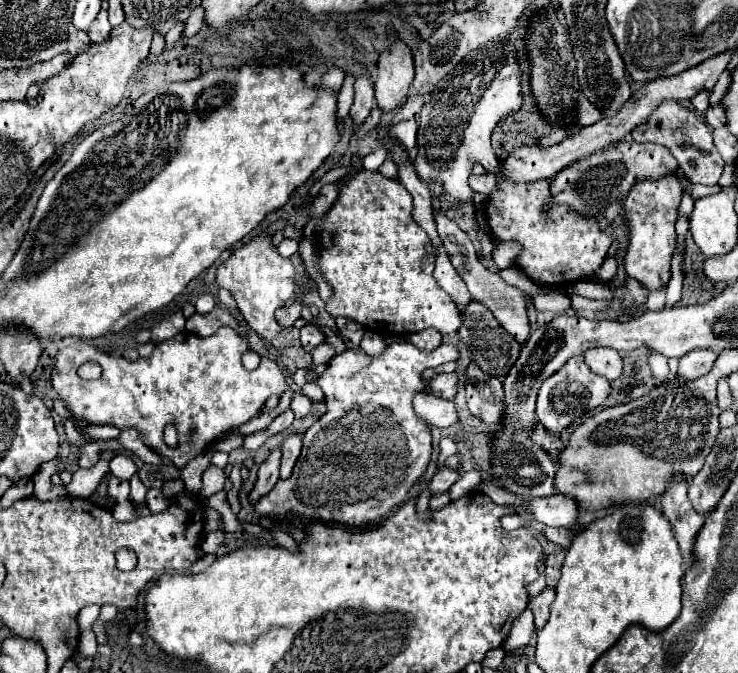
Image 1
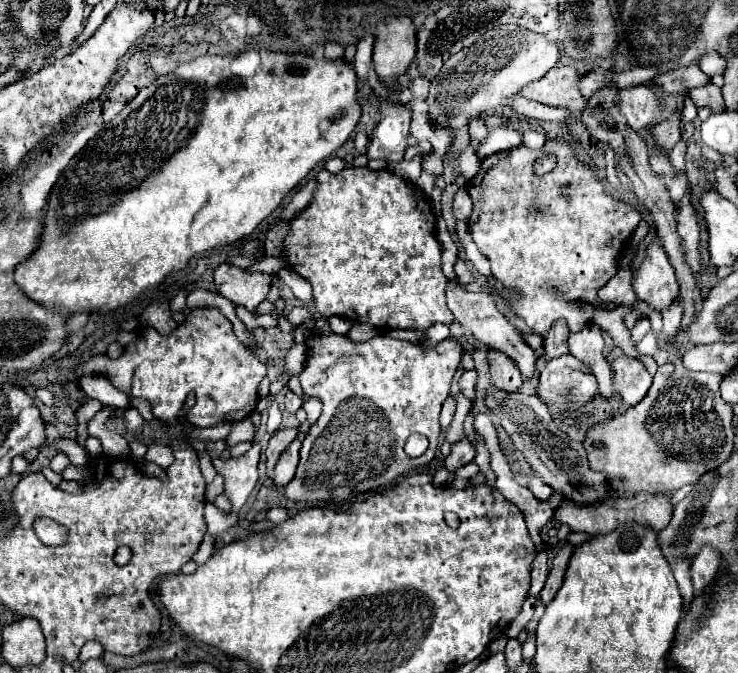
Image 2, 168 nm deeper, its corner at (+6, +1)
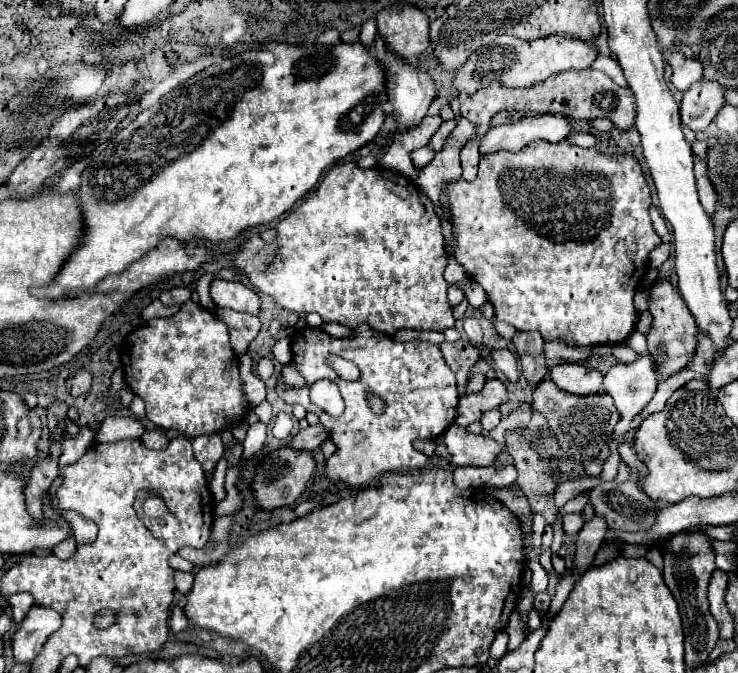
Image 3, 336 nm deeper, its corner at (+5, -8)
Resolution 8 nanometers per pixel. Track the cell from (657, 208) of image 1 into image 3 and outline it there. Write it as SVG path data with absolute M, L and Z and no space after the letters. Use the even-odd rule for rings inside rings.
M658 278L650 288L648 312L652 314L652 330L648 332L648 354L656 360L656 370L660 372L660 380L668 378L670 374L682 370L696 350L696 336L698 328L694 316L690 314L688 306L682 302L678 290L670 284L668 278Z

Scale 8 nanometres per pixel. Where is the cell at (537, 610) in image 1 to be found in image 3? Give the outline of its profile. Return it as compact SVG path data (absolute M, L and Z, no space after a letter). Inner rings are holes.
M594 516L590 522L586 522L582 526L582 530L576 534L576 554L572 560L572 574L580 576L584 574L584 570L592 564L596 552L602 546L602 540L606 538L608 530L606 530L606 522L600 516Z

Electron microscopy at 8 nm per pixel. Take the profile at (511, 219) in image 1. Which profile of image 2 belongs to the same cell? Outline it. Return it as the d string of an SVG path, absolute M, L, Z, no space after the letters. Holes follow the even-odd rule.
M555 137L547 139L537 151L519 145L489 155L483 159L477 175L467 183L467 193L473 199L473 213L469 217L471 237L479 251L491 261L493 277L507 289L519 289L519 299L507 299L507 305L533 333L545 335L559 319L565 319L569 331L577 333L593 321L593 311L615 309L613 303L601 301L597 291L617 273L619 257L641 221L641 211L605 195L593 169L577 157L575 147L569 141ZM543 155L555 155L557 165L551 173L535 175L533 163Z

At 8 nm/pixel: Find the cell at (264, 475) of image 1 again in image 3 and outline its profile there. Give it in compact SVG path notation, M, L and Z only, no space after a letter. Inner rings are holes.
M308 426L306 430L300 430L292 440L290 440L290 448L300 448L300 450L314 450L320 446L322 440L328 438L328 430L324 430L324 426Z

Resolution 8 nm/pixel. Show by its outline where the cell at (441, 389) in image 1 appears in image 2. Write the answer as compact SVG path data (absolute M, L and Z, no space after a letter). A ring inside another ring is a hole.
M465 371L463 377L459 379L459 385L461 385L461 391L467 399L475 401L475 383L477 383L477 371Z

